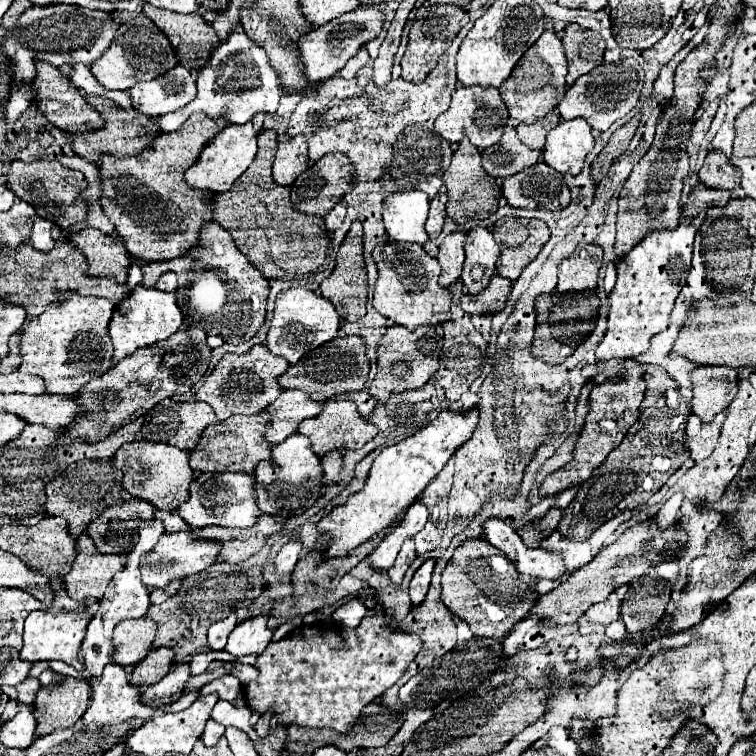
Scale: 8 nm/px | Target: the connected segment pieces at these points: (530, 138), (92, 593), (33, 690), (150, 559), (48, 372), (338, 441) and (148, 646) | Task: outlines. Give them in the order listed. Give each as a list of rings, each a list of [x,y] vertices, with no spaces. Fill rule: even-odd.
[[[552,109],[546,117],[538,119],[536,123],[532,125],[518,125],[516,127],[516,133],[520,137],[520,141],[532,149],[544,149],[544,143],[546,143],[546,135],[560,123],[560,113],[556,109]]]
[[[86,533],[78,537],[78,545],[76,545],[76,547],[78,547],[80,555],[76,557],[76,561],[74,561],[74,565],[72,565],[72,571],[70,571],[68,575],[64,575],[66,593],[68,593],[72,599],[80,601],[80,603],[96,603],[96,601],[102,599],[104,589],[106,589],[106,585],[112,581],[112,577],[114,577],[118,571],[124,569],[126,561],[124,561],[124,557],[120,557],[120,555],[104,555],[104,553],[100,553],[100,551],[96,549],[96,545],[92,543],[92,539],[90,539]]]
[[[24,679],[22,683],[18,683],[18,685],[14,685],[14,687],[4,687],[2,691],[4,691],[10,699],[14,699],[14,701],[18,701],[18,703],[32,705],[34,699],[36,699],[38,689],[40,689],[38,679]]]
[[[172,533],[172,535],[162,535],[160,541],[156,543],[156,547],[146,553],[146,557],[142,557],[142,581],[148,587],[166,587],[172,581],[180,581],[186,579],[190,575],[196,575],[204,569],[208,569],[212,563],[218,561],[220,555],[220,543],[212,541],[212,539],[198,539],[192,533]]]
[[[78,293],[66,295],[66,301],[48,305],[40,317],[28,321],[20,341],[20,371],[44,379],[46,393],[76,395],[94,377],[112,369],[114,345],[108,335],[108,323],[114,313],[114,303],[100,297],[82,297]]]
[[[330,399],[324,403],[324,415],[320,419],[308,419],[308,423],[300,425],[300,433],[304,433],[312,441],[312,449],[316,455],[324,457],[330,451],[336,449],[360,449],[364,447],[370,439],[376,437],[378,429],[358,413],[358,407],[354,401],[336,401]]]
[[[148,617],[118,623],[114,631],[114,647],[116,647],[114,661],[122,667],[138,665],[152,651],[156,631],[158,625]]]

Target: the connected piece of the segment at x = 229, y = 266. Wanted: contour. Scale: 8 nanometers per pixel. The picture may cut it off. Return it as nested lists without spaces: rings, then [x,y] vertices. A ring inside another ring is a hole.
[[[206,223],[206,225],[204,225],[204,227],[202,227],[202,239],[200,239],[200,245],[198,245],[198,247],[194,247],[194,251],[188,251],[188,253],[186,253],[186,255],[184,255],[184,257],[180,257],[180,259],[172,259],[172,261],[160,261],[160,263],[148,263],[148,265],[144,265],[144,269],[142,269],[142,273],[144,273],[144,279],[142,279],[142,285],[144,285],[144,287],[148,287],[148,289],[154,289],[154,287],[156,287],[156,281],[158,281],[158,277],[160,277],[160,275],[162,275],[162,273],[166,273],[166,271],[174,271],[174,273],[176,273],[176,275],[178,275],[178,283],[180,283],[180,287],[178,287],[178,291],[176,291],[176,297],[178,297],[178,303],[180,303],[180,309],[182,309],[182,311],[184,311],[184,315],[186,315],[186,317],[188,317],[188,321],[192,321],[192,323],[190,323],[190,325],[198,325],[198,327],[204,327],[204,329],[206,329],[206,333],[208,333],[208,335],[220,335],[220,337],[224,337],[224,341],[226,341],[226,343],[244,343],[244,341],[248,341],[248,339],[252,339],[252,337],[254,337],[254,335],[256,335],[256,333],[258,333],[258,329],[260,329],[260,327],[262,327],[262,325],[264,325],[264,319],[266,319],[266,299],[268,299],[268,293],[270,293],[270,285],[268,285],[268,279],[264,279],[264,277],[262,277],[262,273],[260,273],[260,271],[258,271],[258,269],[256,269],[256,267],[254,267],[254,265],[252,265],[252,263],[250,263],[250,259],[248,259],[248,257],[246,257],[246,255],[244,255],[244,253],[240,253],[240,249],[238,249],[238,247],[236,247],[236,243],[234,243],[234,239],[232,239],[232,235],[230,235],[230,233],[228,233],[228,231],[226,231],[226,229],[222,229],[222,227],[220,227],[220,225],[216,225],[216,223]],[[208,269],[212,269],[212,271],[216,271],[216,273],[218,273],[218,275],[220,275],[220,279],[222,279],[222,281],[234,281],[234,283],[238,283],[238,293],[236,293],[236,295],[234,295],[234,293],[226,293],[226,297],[224,297],[224,301],[222,301],[222,309],[220,309],[220,311],[210,311],[210,315],[190,315],[190,311],[188,311],[188,315],[186,315],[186,305],[188,305],[188,297],[184,297],[184,291],[186,291],[186,289],[188,289],[188,287],[190,287],[190,283],[192,283],[192,273],[198,273],[198,271],[208,271]]]

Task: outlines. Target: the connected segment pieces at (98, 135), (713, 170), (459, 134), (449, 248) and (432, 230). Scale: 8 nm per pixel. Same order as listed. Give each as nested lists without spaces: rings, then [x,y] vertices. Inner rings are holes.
[[[88,95],[88,101],[94,103],[98,107],[100,113],[104,113],[104,119],[106,119],[106,125],[104,125],[104,131],[94,131],[92,135],[68,135],[72,139],[72,147],[74,151],[92,161],[92,163],[100,163],[100,157],[102,155],[114,155],[114,157],[136,157],[140,155],[146,147],[152,145],[152,141],[162,133],[160,127],[158,127],[158,121],[148,117],[148,115],[140,115],[138,111],[126,111],[122,107],[118,107],[114,101],[106,99],[106,97],[94,97],[94,95]]]
[[[710,151],[698,175],[700,181],[712,189],[734,191],[740,185],[740,169],[728,163],[728,157],[722,151]]]
[[[458,87],[456,93],[452,95],[450,109],[436,119],[434,131],[442,139],[446,139],[448,143],[460,143],[464,137],[468,137],[474,147],[484,151],[486,147],[492,147],[500,141],[508,119],[510,119],[510,115],[508,115],[508,109],[506,109],[498,89],[492,89],[492,87],[490,89]]]
[[[456,231],[456,233],[448,235],[444,239],[444,243],[440,245],[438,263],[442,267],[442,277],[440,277],[442,287],[450,287],[452,283],[456,283],[460,279],[462,265],[466,259],[464,243],[466,243],[466,235],[462,231]]]
[[[442,191],[438,193],[432,201],[430,201],[430,213],[428,213],[428,221],[426,221],[426,231],[430,235],[430,239],[436,239],[444,227],[444,219],[446,219],[446,203],[448,203],[448,195]]]

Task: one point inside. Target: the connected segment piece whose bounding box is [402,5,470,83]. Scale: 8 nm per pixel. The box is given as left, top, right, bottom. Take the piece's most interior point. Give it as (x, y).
(435, 26)

